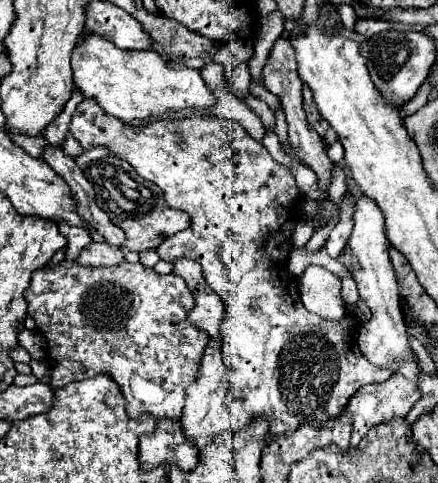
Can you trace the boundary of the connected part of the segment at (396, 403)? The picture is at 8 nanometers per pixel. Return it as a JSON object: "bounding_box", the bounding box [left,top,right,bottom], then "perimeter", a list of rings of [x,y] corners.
{"bounding_box":[347,373,419,447],"perimeter":[[[399,373],[393,375],[391,379],[377,383],[377,385],[365,385],[361,387],[347,405],[347,411],[351,413],[351,423],[353,423],[353,433],[351,433],[351,447],[357,447],[361,443],[361,439],[367,435],[367,431],[375,425],[387,423],[393,417],[405,417],[407,411],[415,405],[415,401],[419,399],[419,389],[417,385],[409,385],[409,381],[405,377],[401,377]]]}

